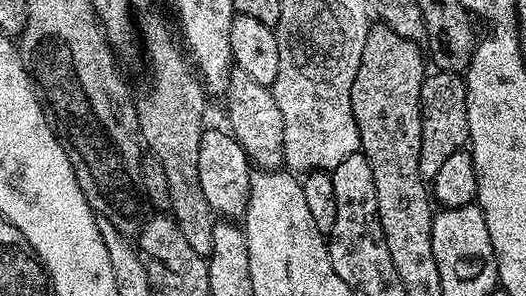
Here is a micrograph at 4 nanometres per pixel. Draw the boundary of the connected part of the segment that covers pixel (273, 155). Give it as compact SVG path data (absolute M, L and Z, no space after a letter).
M237 67L231 68L228 87L224 94L226 100L226 117L230 120L229 132L239 141L240 147L244 149L249 160L258 169L277 169L283 164L284 158L282 148L284 147L284 115L280 115L280 107L274 98L273 88L269 85L256 83L256 79L251 79L244 71Z

